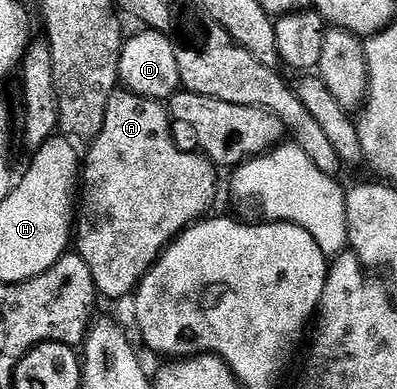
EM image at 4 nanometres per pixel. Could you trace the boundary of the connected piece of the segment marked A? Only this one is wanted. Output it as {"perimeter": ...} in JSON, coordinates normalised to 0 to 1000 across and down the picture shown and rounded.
{"perimeter":[[[297,229],[272,260],[270,301],[262,311],[257,337],[234,350],[232,362],[237,362],[237,370],[229,373],[227,391],[214,391],[212,427],[204,432],[202,519],[191,532],[191,653],[222,681],[249,761],[267,766],[270,758],[277,769],[297,769],[305,758],[317,756],[317,761],[325,761],[345,740],[348,730],[355,728],[370,697],[385,686],[401,656],[428,632],[428,622],[456,594],[466,594],[481,573],[494,573],[501,563],[526,555],[531,550],[529,530],[549,512],[552,432],[496,386],[489,386],[491,391],[456,388],[438,370],[438,347],[428,339],[428,326],[433,329],[433,298],[426,283],[401,257],[378,254],[370,247],[353,247],[320,229]]]}

